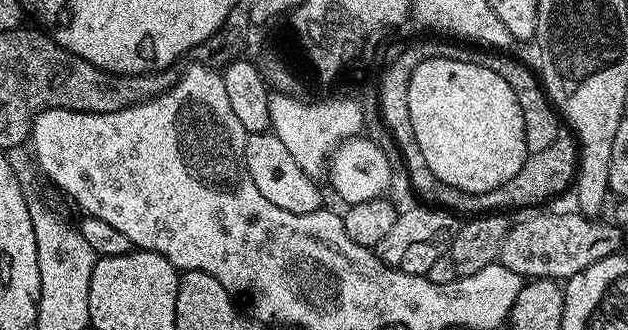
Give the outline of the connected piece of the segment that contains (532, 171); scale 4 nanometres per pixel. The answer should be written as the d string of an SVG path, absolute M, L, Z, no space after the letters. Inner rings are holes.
M561 130L552 144L542 151L529 154L523 167L498 188L493 188L491 192L471 193L459 189L457 194L465 193L465 202L469 202L469 216L480 216L486 213L505 211L513 208L527 208L543 203L551 196L561 193L568 185L572 185L576 177L576 166L579 157L579 150L576 139L572 133Z

